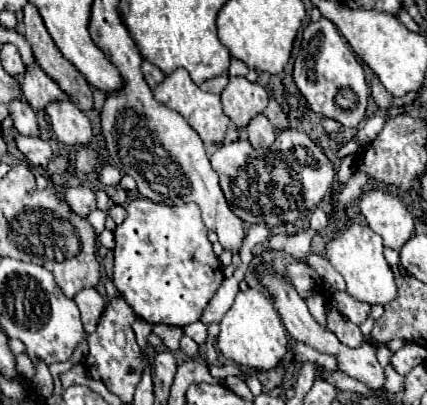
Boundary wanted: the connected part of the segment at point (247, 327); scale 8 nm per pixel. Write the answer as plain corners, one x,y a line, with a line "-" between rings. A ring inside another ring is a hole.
255,289
239,291
235,297
235,303
223,315
219,327
221,327
221,333
217,337
217,349
225,359
233,361
239,367
273,369
287,353
289,337
283,327
283,321
277,309
273,307
271,299
265,297
261,291
255,291

